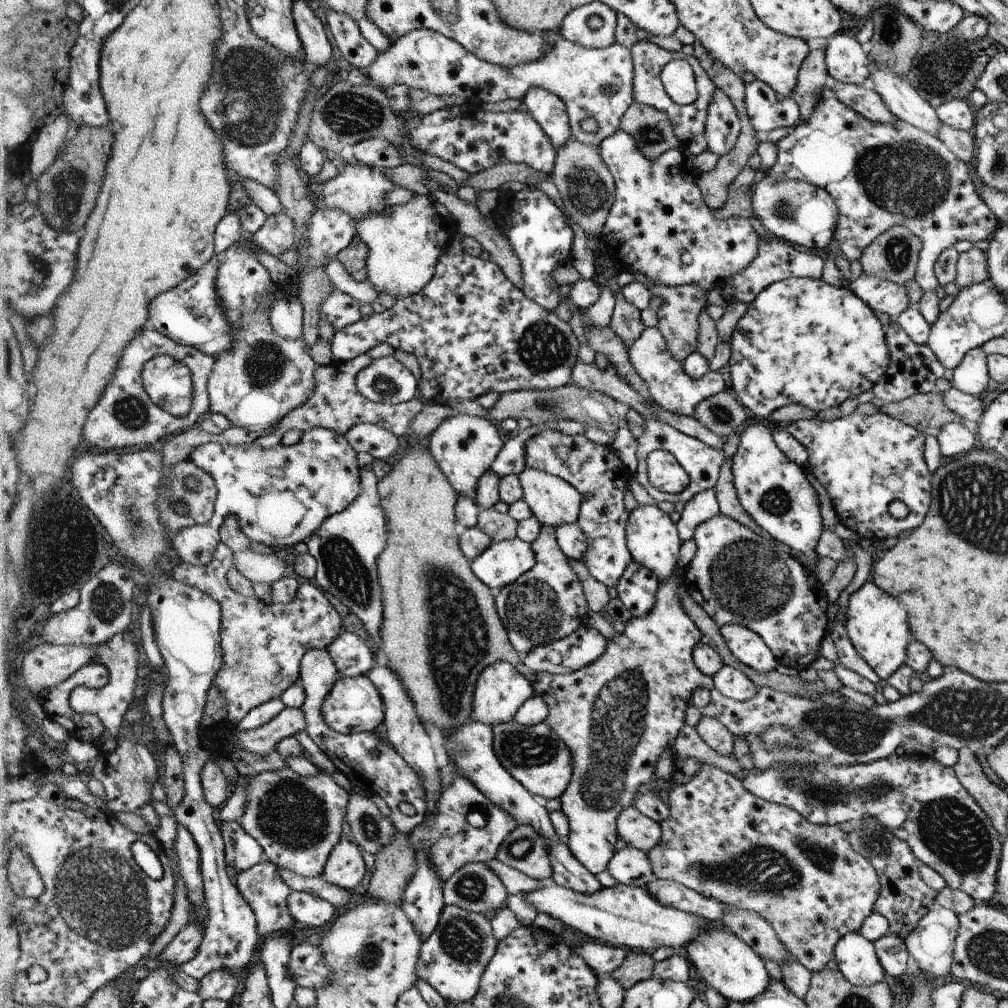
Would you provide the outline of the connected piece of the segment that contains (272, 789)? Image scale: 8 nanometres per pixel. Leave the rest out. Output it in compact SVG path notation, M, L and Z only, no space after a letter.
M284 767L276 771L266 771L250 776L247 787L247 805L244 811L244 830L248 831L264 849L266 860L285 871L292 871L301 877L319 877L330 860L330 854L340 842L342 824L346 814L348 794L344 788L330 775L322 772L315 777L306 778L299 776L290 767Z

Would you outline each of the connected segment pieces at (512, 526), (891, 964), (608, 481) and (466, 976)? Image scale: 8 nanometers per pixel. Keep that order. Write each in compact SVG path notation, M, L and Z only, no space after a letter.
M479 509L477 527L491 538L493 543L513 539L518 533L518 522L508 513L491 509Z
M888 934L873 942L875 951L885 974L898 978L909 971L911 966L905 939Z
M546 429L535 434L525 444L525 463L528 468L546 471L571 483L581 494L582 508L577 525L587 535L589 547L584 564L590 574L607 588L618 586L620 577L633 558L626 548L628 510L624 505L626 484L634 477L620 460L612 446L592 442L586 435L567 435L556 429Z
M446 905L439 920L439 926L431 937L424 940L419 956L418 975L424 979L448 1002L466 1003L479 993L483 974L492 957L498 952L499 941L492 933L491 918L456 905Z

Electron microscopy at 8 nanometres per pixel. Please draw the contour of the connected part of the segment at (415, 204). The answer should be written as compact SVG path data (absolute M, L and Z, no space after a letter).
M416 195L408 204L392 206L390 213L358 222L357 235L367 244L367 280L376 292L394 298L418 294L434 276L440 255L459 234L458 223L446 206L430 195Z

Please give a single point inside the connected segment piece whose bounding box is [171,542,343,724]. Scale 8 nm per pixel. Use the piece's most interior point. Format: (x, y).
(264, 642)

